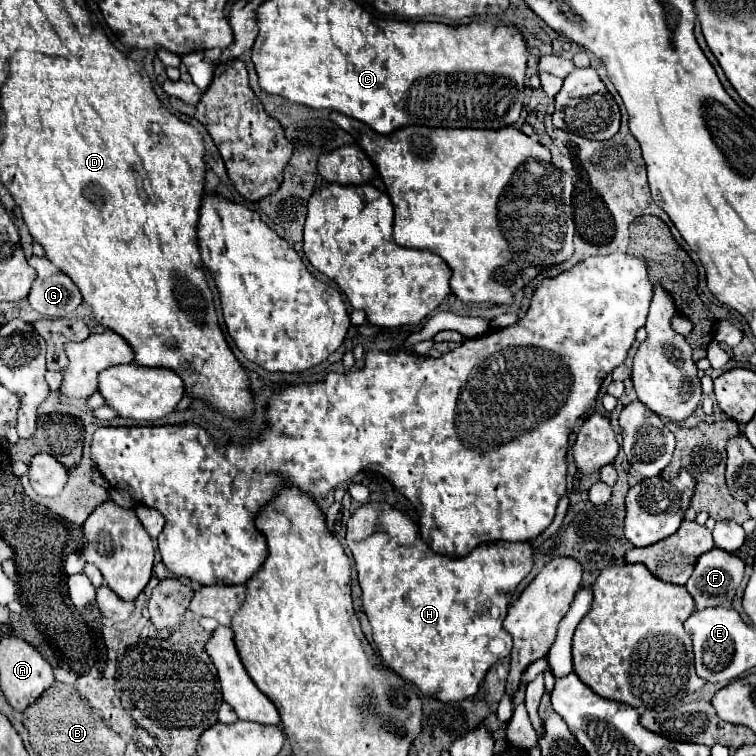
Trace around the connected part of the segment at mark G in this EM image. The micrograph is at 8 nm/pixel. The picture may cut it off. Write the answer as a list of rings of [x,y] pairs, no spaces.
[[[31,257],[29,265],[37,271],[37,279],[27,295],[29,305],[49,319],[61,319],[69,315],[81,303],[77,285],[61,273],[47,257]]]

